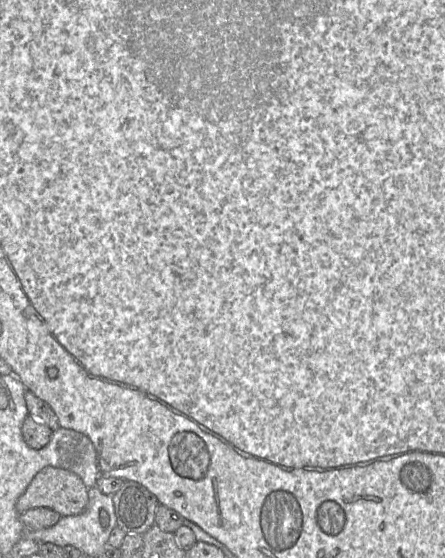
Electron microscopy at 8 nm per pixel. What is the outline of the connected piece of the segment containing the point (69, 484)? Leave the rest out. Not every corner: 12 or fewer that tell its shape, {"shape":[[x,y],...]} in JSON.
{"shape":[[47,466],[19,497],[22,514],[45,507],[82,513],[89,489],[78,475]]}

